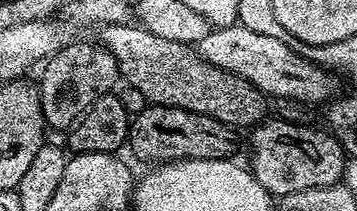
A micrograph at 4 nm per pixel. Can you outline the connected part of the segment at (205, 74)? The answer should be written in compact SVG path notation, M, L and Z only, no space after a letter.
M132 21L104 27L101 32L99 42L114 57L120 79L128 87L144 94L149 104L202 113L237 129L252 129L265 122L264 92L250 85L250 81L226 69L218 69L218 65L210 65L210 61L203 59L195 46L166 41L166 37L154 37L154 33Z

